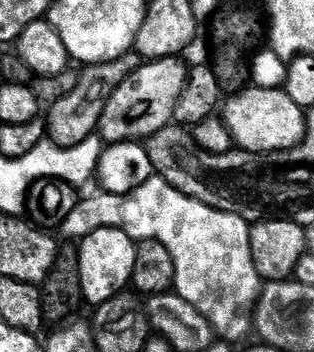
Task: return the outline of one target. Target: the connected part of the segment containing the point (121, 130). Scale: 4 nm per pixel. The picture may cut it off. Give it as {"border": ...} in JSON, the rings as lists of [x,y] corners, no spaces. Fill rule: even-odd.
{"border":[[[176,56],[173,58],[156,58],[144,61],[142,64],[139,64],[143,66],[137,67],[123,83],[120,84],[119,82],[106,102],[103,103],[103,110],[98,120],[98,137],[107,144],[146,140],[152,134],[156,134],[157,131],[172,125],[175,116],[175,105],[187,83],[187,75],[189,73],[188,63],[183,63],[183,60],[182,57]]]}

